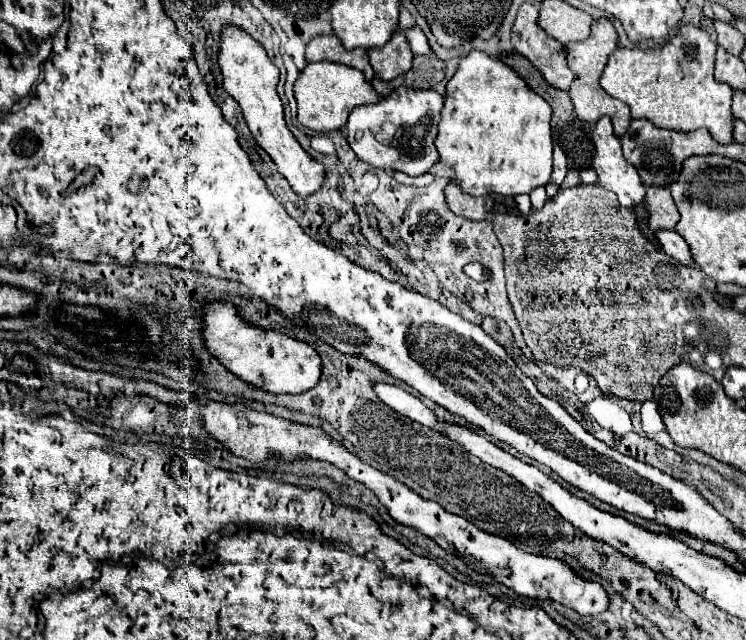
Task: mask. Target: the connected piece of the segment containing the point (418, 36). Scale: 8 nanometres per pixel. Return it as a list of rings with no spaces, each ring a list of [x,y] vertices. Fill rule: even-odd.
[[[418,26],[406,30],[404,34],[406,34],[408,44],[410,44],[410,48],[412,48],[414,54],[432,54],[432,48],[428,44],[428,38],[424,36],[424,32]]]

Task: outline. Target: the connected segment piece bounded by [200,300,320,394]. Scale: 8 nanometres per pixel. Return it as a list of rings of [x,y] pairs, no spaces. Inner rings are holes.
[[[230,300],[208,302],[202,308],[200,320],[204,346],[212,356],[216,356],[220,364],[224,364],[224,368],[228,368],[238,378],[274,394],[300,394],[314,388],[318,382],[320,356],[310,344],[250,324],[240,316],[238,308]]]

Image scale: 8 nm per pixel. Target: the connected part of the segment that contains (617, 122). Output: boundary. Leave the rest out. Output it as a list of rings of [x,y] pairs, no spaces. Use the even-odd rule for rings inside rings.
[[[598,18],[598,20],[592,22],[590,36],[582,42],[568,44],[566,52],[568,52],[568,66],[576,74],[574,84],[570,86],[570,98],[572,98],[572,104],[574,104],[574,110],[576,110],[578,118],[584,120],[584,122],[596,122],[600,116],[610,116],[610,120],[614,124],[614,132],[618,136],[622,136],[632,122],[630,108],[628,108],[628,104],[622,104],[622,100],[604,92],[604,88],[600,86],[600,76],[602,76],[602,70],[606,66],[606,60],[608,60],[610,52],[614,52],[616,48],[618,48],[616,28],[612,26],[612,22],[608,18]]]

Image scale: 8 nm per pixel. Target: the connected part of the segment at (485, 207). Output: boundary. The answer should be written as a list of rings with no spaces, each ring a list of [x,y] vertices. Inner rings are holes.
[[[450,182],[446,186],[446,200],[448,200],[448,208],[452,212],[456,212],[458,216],[464,216],[468,220],[486,220],[488,212],[494,206],[492,196],[480,196],[474,198],[470,194],[466,194],[458,182]]]

